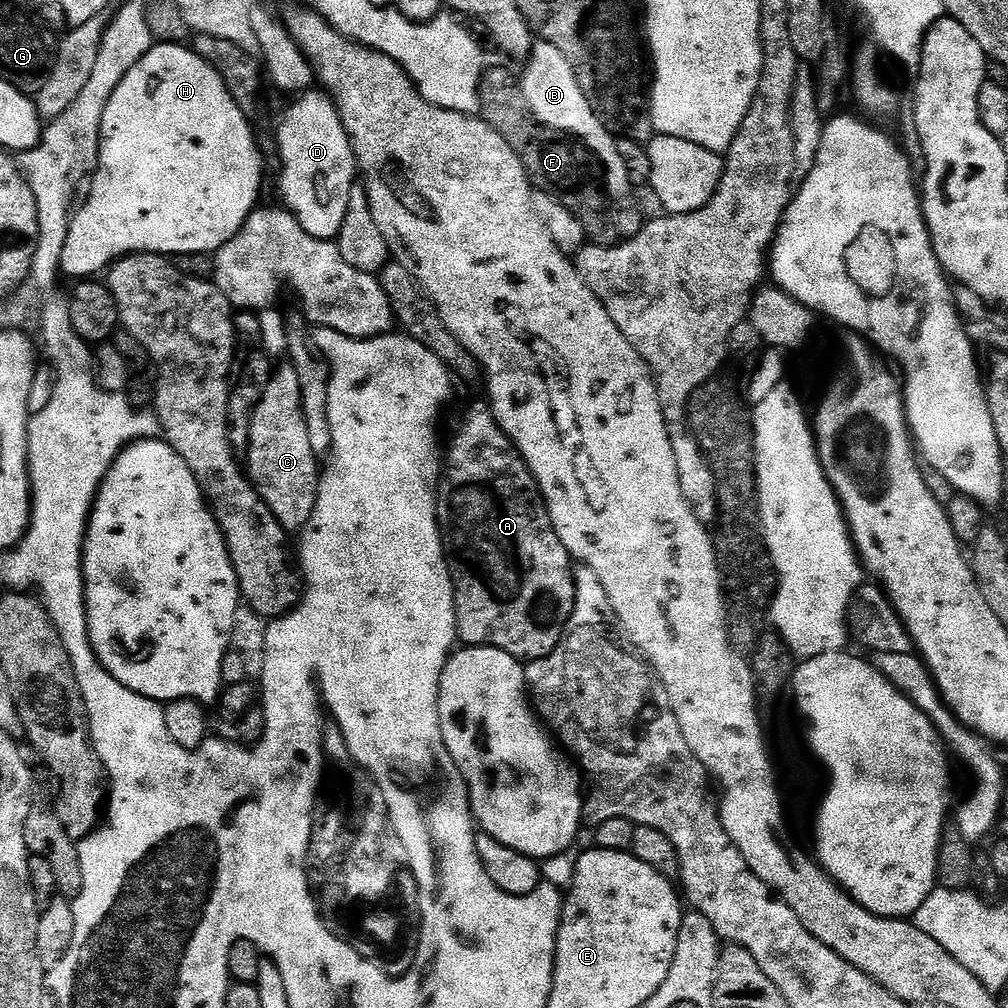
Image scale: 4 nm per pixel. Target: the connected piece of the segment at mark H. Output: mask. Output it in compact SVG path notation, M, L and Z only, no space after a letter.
M157 43L151 47L137 64L128 71L126 78L114 90L110 102L104 111L102 126L100 127L100 159L94 175L91 177L92 189L88 192L88 201L84 205L75 209L68 225L68 237L66 247L62 250L60 259L61 273L66 277L80 276L76 278L92 278L103 273L112 267L117 260L122 260L126 256L131 256L138 252L150 252L153 254L163 254L168 258L175 258L186 255L189 252L215 253L238 230L244 227L246 218L251 212L256 211L260 196L260 187L264 184L264 160L260 157L260 148L256 145L256 136L252 133L249 117L244 115L243 110L234 102L226 82L214 70L214 66L207 64L204 59L193 52L191 47L184 44L161 44Z

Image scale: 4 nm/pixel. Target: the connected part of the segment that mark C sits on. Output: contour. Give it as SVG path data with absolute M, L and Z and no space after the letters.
M290 362L277 367L273 371L270 382L264 387L264 393L252 416L252 429L248 435L248 451L246 453L246 471L258 494L270 506L274 518L284 527L289 534L299 533L310 522L316 509L316 494L320 490L321 465L315 450L310 446L310 430L306 428L306 414L302 404L302 382L298 370Z

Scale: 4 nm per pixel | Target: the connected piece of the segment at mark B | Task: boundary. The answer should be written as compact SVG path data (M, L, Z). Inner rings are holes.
M543 42L533 43L532 52L526 57L524 66L522 91L533 116L547 128L561 129L569 137L587 144L588 151L596 157L606 173L606 188L609 193L612 191L616 196L624 196L628 191L632 192L634 187L627 174L626 164L618 154L617 137L600 121L600 116L590 106L586 94L582 94L582 86L578 86L578 78L570 62L562 58L562 50Z

